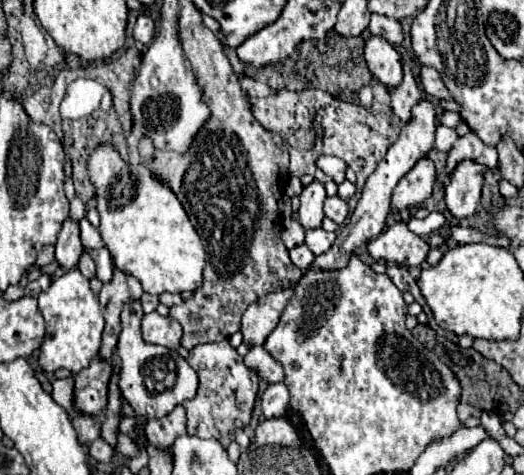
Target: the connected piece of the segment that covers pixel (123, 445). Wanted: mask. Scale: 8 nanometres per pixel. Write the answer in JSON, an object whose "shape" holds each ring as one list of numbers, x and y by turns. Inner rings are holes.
{"shape":[[119,433,117,435,117,445,115,445,115,451,125,455,125,457,131,457,131,455,137,455,137,445,131,441,131,437]]}

